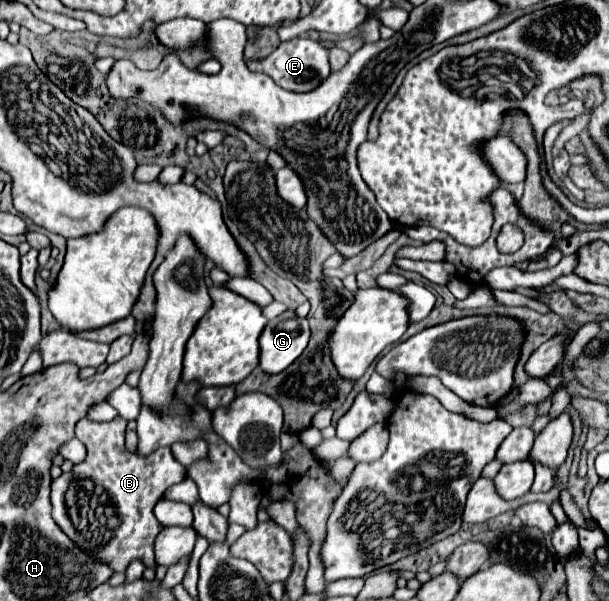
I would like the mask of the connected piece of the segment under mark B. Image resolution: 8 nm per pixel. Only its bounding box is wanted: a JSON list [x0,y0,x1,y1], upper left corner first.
[52,416,186,572]

